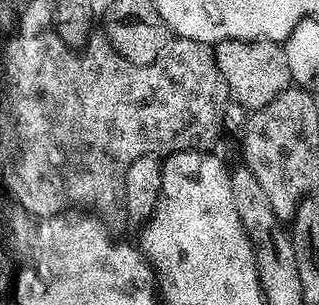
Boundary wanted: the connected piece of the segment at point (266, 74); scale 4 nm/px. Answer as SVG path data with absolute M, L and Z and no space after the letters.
M224 38L214 43L217 68L221 68L221 76L225 76L228 95L247 112L265 108L286 90L292 89L293 83L289 76L289 60L282 45L278 42L260 40L237 40Z

